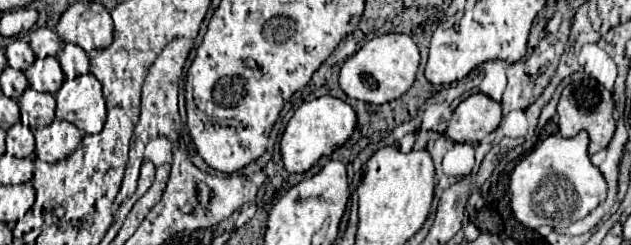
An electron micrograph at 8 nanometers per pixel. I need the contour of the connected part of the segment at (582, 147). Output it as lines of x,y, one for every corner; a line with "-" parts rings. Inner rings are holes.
580,131
572,139
566,139
562,135
550,135
516,165
510,177
510,205
514,217
530,229
538,229
540,225
564,229
594,211
606,199
606,189
606,179
588,157
586,131

